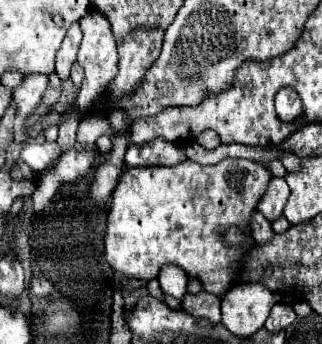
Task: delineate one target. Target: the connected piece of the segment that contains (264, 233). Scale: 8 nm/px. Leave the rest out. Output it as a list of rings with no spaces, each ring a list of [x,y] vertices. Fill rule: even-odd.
[[[257,211],[253,213],[253,219],[251,219],[251,225],[253,225],[253,239],[261,245],[265,245],[269,239],[273,239],[275,231],[271,229],[271,223]]]

